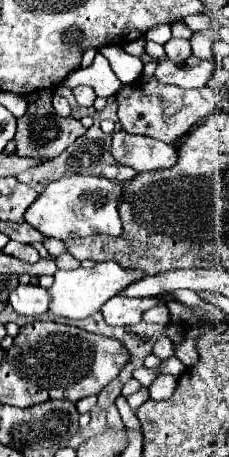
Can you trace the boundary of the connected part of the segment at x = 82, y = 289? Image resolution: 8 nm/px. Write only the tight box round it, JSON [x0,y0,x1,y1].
[47,261,145,319]

